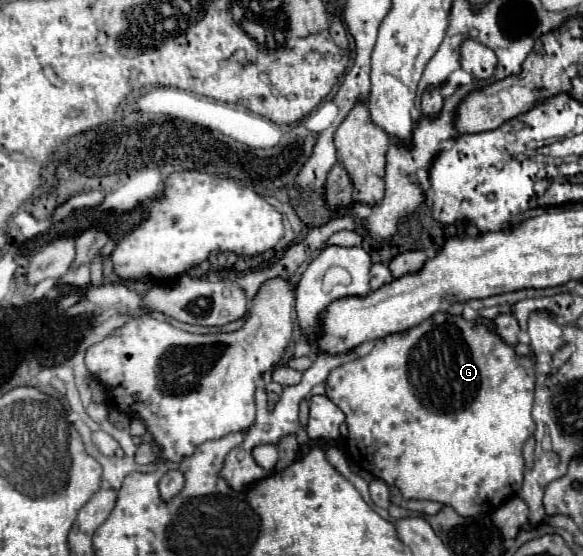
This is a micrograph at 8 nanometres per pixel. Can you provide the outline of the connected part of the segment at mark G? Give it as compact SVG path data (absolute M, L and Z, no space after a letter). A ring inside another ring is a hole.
M436 313L434 317L426 319L424 323L402 331L388 335L384 339L378 339L374 349L358 357L334 371L330 371L326 379L326 397L342 409L346 415L346 425L348 425L348 457L354 461L360 469L372 473L374 477L386 481L388 485L396 485L404 499L432 499L440 501L442 505L452 505L462 517L476 517L480 513L492 513L498 509L504 499L516 495L522 475L524 475L524 459L522 459L522 445L524 441L534 433L536 425L532 419L532 401L534 401L534 381L536 381L536 371L534 371L534 361L530 357L518 357L514 347L504 343L500 335L492 333L486 325L466 321L460 315L448 315L448 313Z

